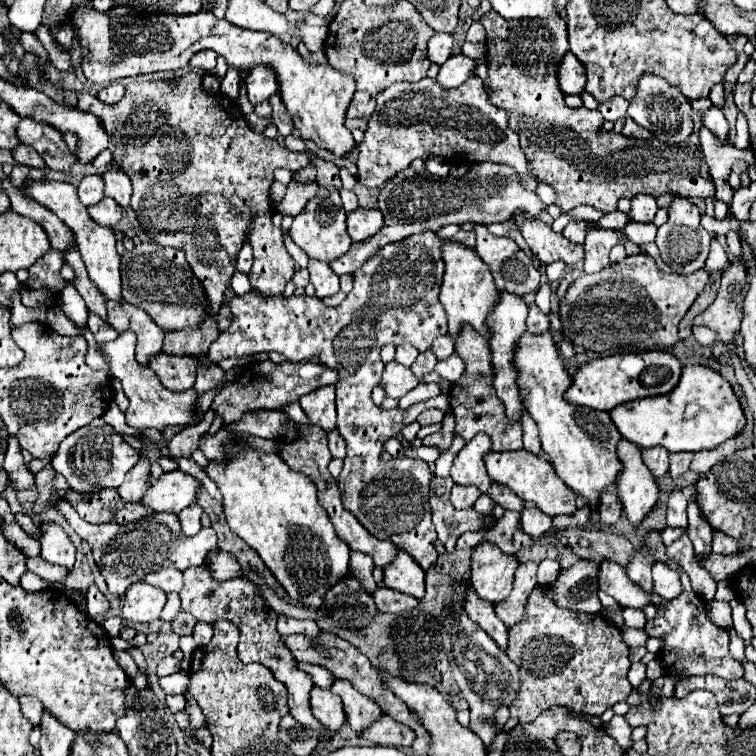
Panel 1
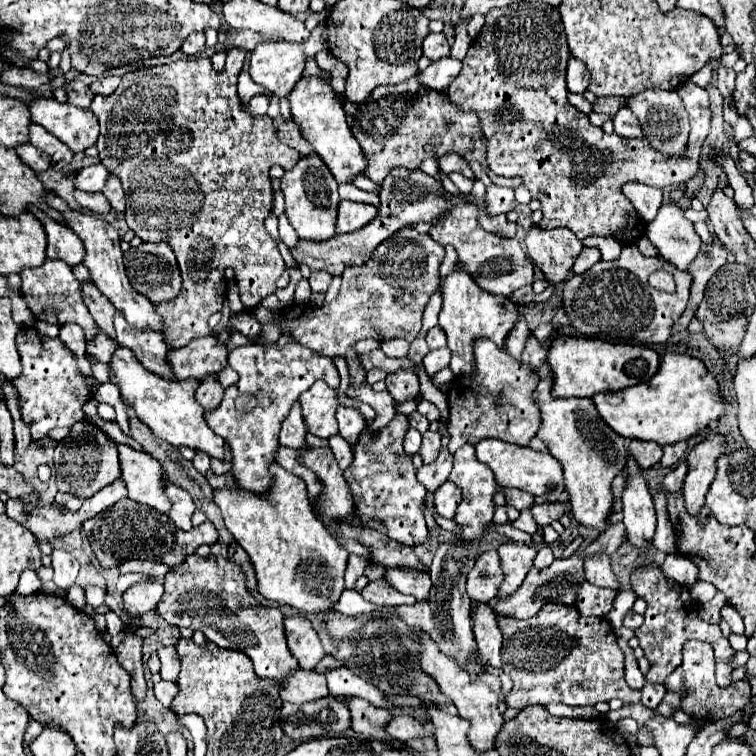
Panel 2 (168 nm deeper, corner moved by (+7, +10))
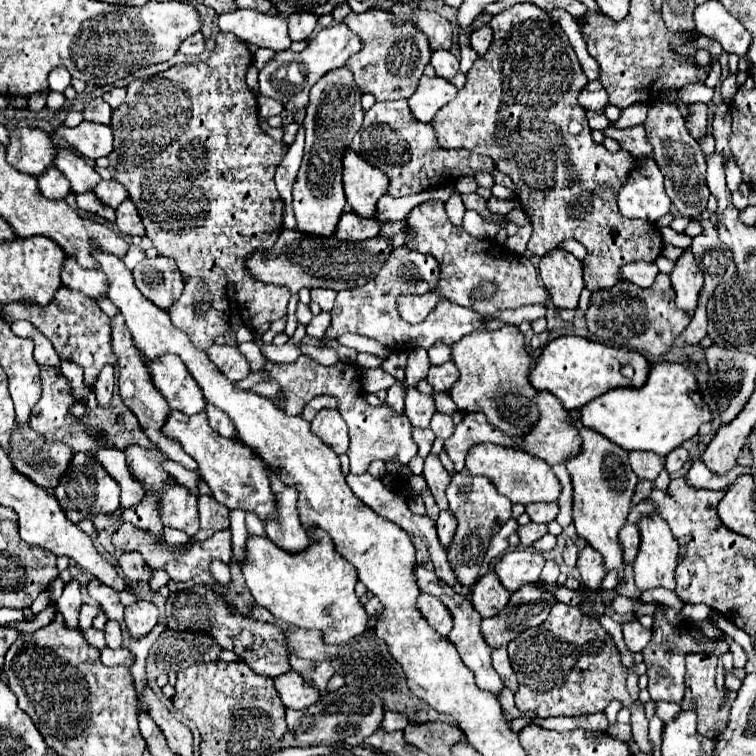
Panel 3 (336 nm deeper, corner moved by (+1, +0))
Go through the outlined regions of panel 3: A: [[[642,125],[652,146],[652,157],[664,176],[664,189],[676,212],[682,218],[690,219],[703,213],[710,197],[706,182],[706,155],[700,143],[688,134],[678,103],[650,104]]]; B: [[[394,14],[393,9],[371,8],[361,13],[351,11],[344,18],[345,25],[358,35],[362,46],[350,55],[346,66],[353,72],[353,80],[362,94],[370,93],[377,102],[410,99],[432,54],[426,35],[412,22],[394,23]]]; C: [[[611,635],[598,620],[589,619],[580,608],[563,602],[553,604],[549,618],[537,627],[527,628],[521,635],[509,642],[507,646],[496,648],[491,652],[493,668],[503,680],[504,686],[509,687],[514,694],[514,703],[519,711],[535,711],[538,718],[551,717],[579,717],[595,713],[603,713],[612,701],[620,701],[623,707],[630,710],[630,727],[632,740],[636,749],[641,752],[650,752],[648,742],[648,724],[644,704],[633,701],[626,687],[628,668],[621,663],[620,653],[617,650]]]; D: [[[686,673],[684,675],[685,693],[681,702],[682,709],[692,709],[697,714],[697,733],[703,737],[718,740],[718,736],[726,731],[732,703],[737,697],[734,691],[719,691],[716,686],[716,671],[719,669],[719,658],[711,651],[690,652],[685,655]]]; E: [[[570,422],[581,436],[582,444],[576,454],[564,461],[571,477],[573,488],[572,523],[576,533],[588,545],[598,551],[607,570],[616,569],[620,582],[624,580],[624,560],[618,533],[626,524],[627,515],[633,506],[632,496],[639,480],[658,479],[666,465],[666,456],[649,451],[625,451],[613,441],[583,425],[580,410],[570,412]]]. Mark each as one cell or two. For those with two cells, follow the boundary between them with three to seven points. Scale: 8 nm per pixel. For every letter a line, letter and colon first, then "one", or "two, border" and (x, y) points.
A: one
B: one
C: two, border (505, 647), (508, 661), (517, 682), (515, 692)
D: one
E: two, border (629, 452), (628, 465), (640, 479)

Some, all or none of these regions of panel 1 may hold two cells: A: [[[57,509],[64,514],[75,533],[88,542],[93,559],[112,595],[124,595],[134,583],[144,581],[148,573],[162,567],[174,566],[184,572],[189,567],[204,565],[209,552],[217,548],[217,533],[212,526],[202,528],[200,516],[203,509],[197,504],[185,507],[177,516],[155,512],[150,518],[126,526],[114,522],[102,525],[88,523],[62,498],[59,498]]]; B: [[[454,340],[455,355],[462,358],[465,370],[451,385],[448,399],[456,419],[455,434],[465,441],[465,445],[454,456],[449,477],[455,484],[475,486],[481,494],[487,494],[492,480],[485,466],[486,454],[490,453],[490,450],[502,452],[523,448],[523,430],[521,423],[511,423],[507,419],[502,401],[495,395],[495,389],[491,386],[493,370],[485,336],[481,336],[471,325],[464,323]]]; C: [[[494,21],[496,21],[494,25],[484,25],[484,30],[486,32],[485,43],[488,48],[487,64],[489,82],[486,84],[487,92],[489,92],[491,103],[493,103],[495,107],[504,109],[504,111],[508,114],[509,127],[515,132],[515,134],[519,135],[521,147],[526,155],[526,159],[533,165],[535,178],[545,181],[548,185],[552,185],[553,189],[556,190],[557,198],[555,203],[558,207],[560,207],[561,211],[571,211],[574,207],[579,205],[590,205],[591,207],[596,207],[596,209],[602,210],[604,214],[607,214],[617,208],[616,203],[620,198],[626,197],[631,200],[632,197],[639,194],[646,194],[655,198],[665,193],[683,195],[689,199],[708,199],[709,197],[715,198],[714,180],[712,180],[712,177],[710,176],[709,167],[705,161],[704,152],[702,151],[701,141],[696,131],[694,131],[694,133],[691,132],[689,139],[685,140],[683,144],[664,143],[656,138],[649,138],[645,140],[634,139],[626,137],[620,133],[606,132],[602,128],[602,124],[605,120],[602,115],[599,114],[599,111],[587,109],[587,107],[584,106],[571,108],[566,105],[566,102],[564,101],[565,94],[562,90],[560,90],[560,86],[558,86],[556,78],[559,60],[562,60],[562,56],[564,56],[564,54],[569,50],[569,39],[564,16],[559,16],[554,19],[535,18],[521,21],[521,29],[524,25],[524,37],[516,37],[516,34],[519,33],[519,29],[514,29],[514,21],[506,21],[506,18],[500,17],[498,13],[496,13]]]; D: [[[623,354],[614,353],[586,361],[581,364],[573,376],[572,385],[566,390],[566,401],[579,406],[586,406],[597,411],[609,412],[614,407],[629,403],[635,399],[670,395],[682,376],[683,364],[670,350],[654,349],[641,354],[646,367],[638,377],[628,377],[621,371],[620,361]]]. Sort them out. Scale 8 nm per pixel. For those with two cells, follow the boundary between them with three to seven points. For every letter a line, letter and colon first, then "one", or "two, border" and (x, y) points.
A: two, border (177, 516), (181, 530), (185, 535), (194, 535), (202, 529)
B: two, border (465, 442), (477, 432), (484, 432), (490, 439), (491, 449)
C: one
D: one

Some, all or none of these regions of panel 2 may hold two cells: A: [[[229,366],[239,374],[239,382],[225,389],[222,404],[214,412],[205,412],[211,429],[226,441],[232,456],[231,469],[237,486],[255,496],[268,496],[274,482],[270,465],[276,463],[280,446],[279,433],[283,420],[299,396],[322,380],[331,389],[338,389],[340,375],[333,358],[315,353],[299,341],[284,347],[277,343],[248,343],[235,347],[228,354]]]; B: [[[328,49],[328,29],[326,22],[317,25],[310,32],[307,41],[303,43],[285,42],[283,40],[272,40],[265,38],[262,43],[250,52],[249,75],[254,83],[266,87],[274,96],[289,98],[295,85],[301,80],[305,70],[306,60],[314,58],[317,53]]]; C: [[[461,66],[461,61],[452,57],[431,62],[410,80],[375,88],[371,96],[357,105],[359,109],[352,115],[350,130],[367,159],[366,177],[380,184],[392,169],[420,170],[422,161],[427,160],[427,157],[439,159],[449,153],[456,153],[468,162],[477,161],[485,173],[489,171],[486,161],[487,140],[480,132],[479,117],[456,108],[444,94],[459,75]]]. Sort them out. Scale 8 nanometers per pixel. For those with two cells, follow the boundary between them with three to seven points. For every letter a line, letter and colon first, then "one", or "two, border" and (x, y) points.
A: one
B: one
C: two, border (416, 75), (416, 79), (426, 88), (432, 91), (443, 92)

